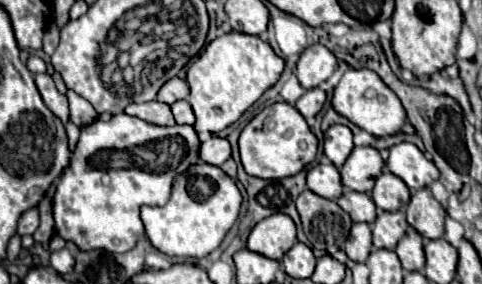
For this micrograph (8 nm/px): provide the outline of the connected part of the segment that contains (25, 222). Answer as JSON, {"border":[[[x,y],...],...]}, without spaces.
{"border":[[[29,209],[27,213],[23,213],[23,217],[19,219],[19,229],[17,233],[23,237],[23,235],[33,235],[39,227],[39,213],[37,209]]]}

